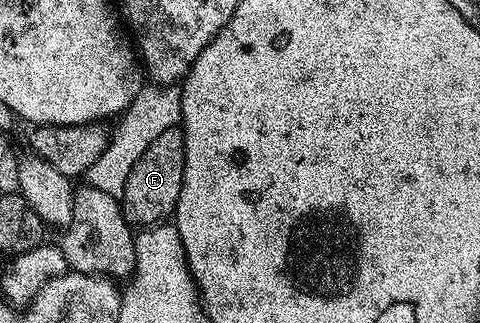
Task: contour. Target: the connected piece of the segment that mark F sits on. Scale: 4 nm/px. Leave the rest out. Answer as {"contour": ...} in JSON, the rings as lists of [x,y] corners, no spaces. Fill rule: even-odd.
{"contour":[[[181,126],[164,129],[148,149],[144,149],[144,157],[132,165],[132,173],[128,173],[128,181],[120,196],[122,212],[126,220],[138,229],[155,226],[173,216],[180,185],[184,181],[184,157],[186,156],[186,137]]]}

